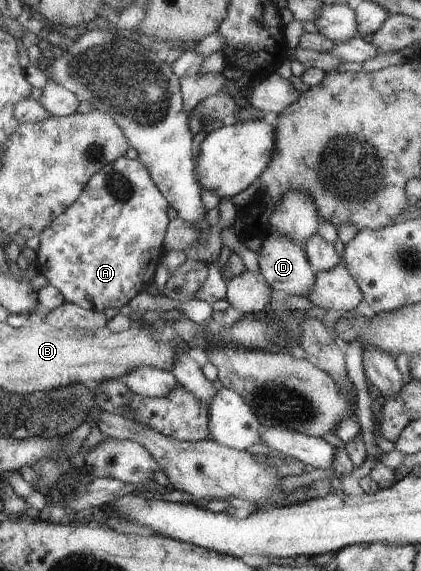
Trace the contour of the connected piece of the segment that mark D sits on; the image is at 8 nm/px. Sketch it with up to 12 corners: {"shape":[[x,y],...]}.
{"shape":[[272,228],[258,274],[272,290],[308,297],[317,273],[303,245]]}

